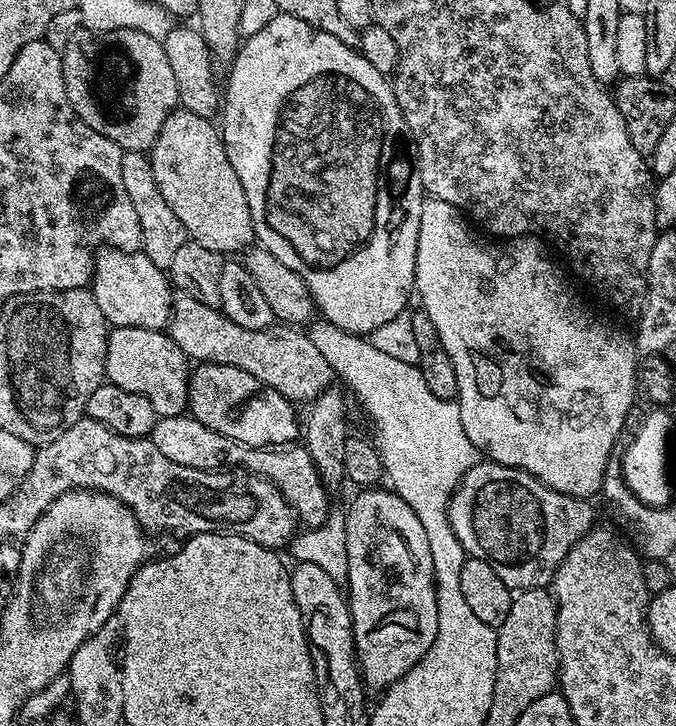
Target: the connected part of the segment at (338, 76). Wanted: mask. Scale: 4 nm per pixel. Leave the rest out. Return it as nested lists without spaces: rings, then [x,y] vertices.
[[[283,14],[275,16],[258,30],[258,34],[247,37],[241,43],[230,71],[228,92],[226,88],[222,96],[224,149],[226,158],[230,158],[230,166],[234,166],[234,174],[238,174],[238,182],[242,182],[242,190],[246,190],[246,202],[250,206],[250,218],[254,222],[259,247],[270,250],[278,262],[290,266],[294,274],[304,279],[319,315],[334,326],[362,337],[372,334],[368,332],[386,327],[407,306],[408,295],[411,297],[414,292],[418,230],[426,199],[420,172],[416,169],[416,160],[410,151],[410,133],[389,77],[383,76],[374,65],[366,62],[359,50],[343,45],[334,35]]]

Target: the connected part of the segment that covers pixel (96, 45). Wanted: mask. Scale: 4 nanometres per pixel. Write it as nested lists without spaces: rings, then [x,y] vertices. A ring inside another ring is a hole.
[[[81,26],[66,42],[64,51],[60,53],[62,62],[62,78],[66,82],[66,98],[70,98],[70,106],[74,106],[74,114],[90,126],[90,130],[98,130],[110,142],[114,142],[125,152],[151,153],[154,142],[171,112],[176,111],[178,98],[178,82],[174,78],[174,70],[166,59],[166,50],[157,37],[142,34],[142,30],[114,30],[113,32],[93,32],[91,28]]]

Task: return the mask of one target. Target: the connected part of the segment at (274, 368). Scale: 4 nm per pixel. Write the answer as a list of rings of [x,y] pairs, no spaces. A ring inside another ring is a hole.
[[[182,292],[172,301],[172,316],[166,331],[188,355],[189,361],[238,366],[238,370],[246,370],[246,374],[258,378],[258,382],[270,386],[293,402],[313,402],[334,384],[330,362],[326,362],[318,346],[310,342],[307,331],[296,326],[246,330],[246,326],[230,322],[230,318],[226,318],[219,308],[206,306],[206,302],[198,302],[198,298],[190,298],[190,294]]]

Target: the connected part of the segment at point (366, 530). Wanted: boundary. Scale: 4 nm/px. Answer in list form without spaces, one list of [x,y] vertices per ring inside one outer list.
[[[384,486],[357,491],[352,505],[346,508],[346,545],[349,578],[346,585],[348,609],[352,615],[352,633],[361,677],[369,689],[386,690],[402,678],[434,646],[438,634],[438,602],[436,575],[430,558],[430,542],[426,530],[418,522],[418,514],[410,510],[398,493]]]

